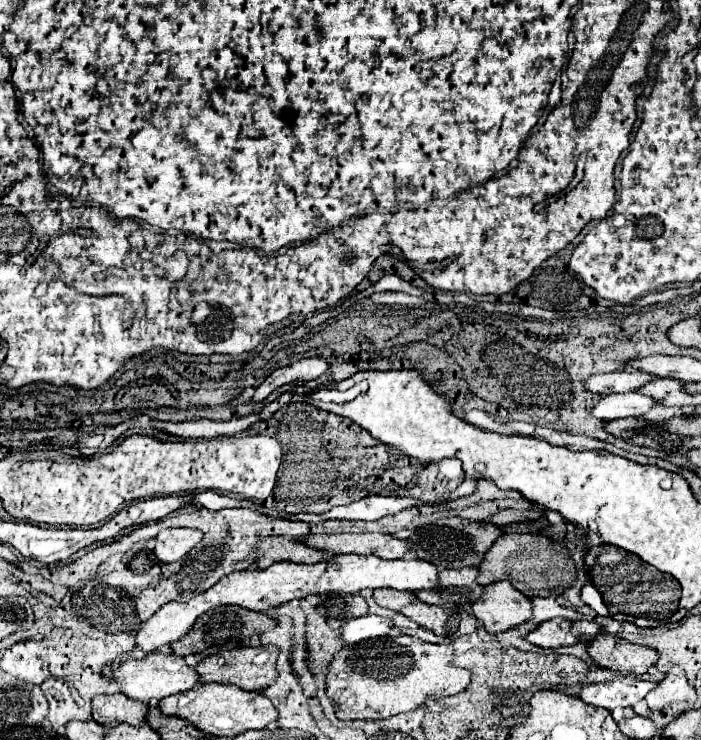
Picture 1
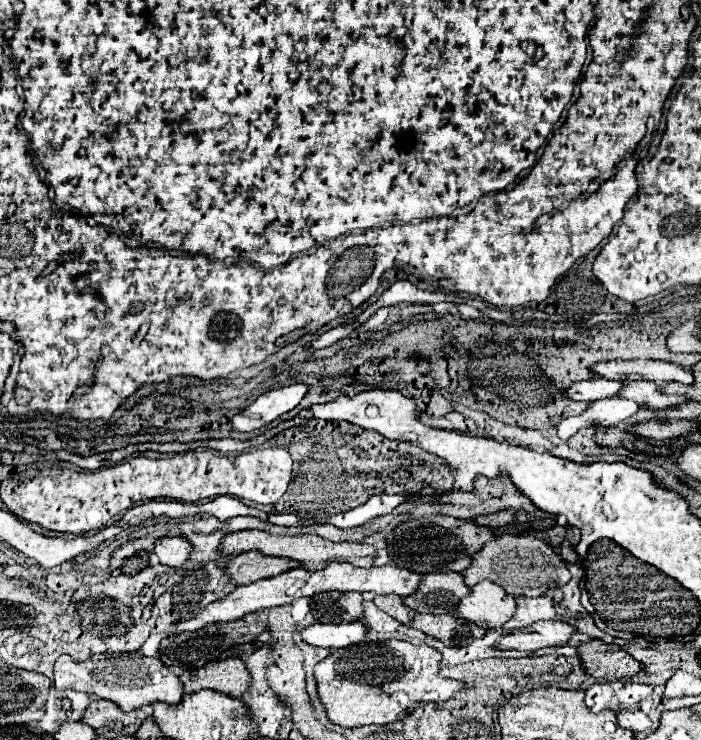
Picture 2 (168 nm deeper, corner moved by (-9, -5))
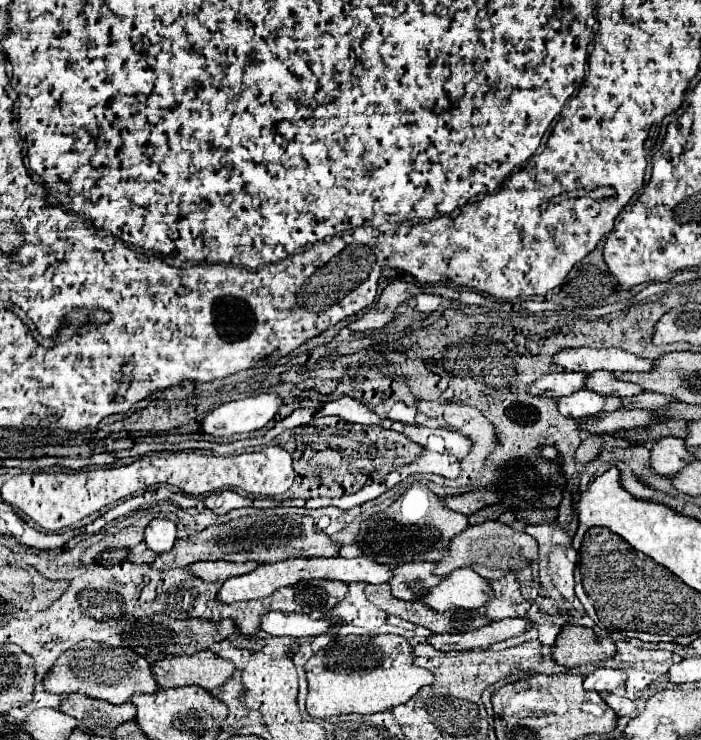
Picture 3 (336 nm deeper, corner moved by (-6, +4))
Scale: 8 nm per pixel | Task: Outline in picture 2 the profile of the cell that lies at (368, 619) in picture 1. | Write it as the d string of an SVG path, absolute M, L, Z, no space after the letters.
M362 621L356 623L314 623L312 627L306 627L300 637L316 647L350 647L356 643L366 641L368 627Z

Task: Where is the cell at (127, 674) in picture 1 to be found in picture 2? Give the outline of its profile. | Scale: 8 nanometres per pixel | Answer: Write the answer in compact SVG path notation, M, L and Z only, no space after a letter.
M124 653L124 655L92 655L86 663L76 663L72 657L62 655L58 657L56 665L54 665L54 687L56 689L76 689L76 691L84 691L84 693L94 693L102 699L114 701L116 705L122 707L122 711L134 711L146 705L152 705L156 701L164 701L164 703L180 703L184 699L184 685L180 685L178 681L180 677L176 673L170 671L170 667L166 667L160 659L154 657L146 657L140 653Z

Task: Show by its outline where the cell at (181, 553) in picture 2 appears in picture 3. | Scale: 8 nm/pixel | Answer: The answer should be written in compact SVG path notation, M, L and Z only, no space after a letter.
M155 518L145 528L145 544L147 544L147 548L151 548L157 554L169 552L173 548L175 540L177 540L177 528L169 520Z

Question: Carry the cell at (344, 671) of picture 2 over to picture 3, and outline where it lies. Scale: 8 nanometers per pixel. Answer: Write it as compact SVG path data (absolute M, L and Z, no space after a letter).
M347 636L331 640L305 664L309 684L307 712L313 718L335 714L375 714L405 704L419 688L433 682L433 674L413 664L413 650L403 636Z

